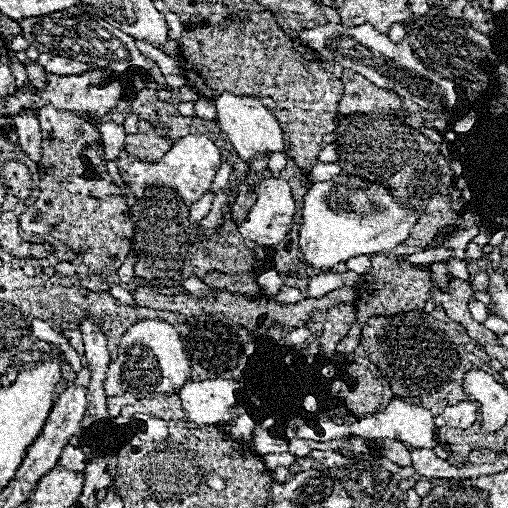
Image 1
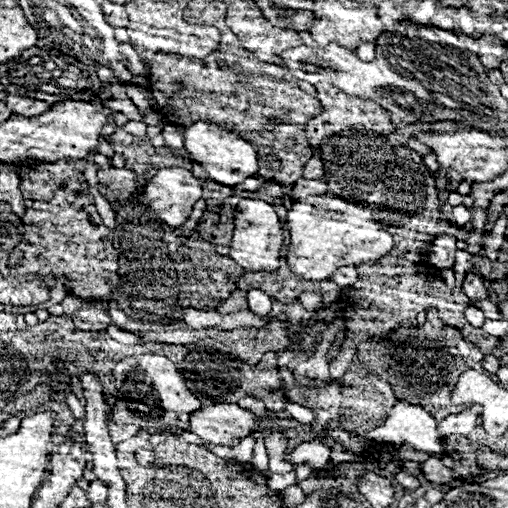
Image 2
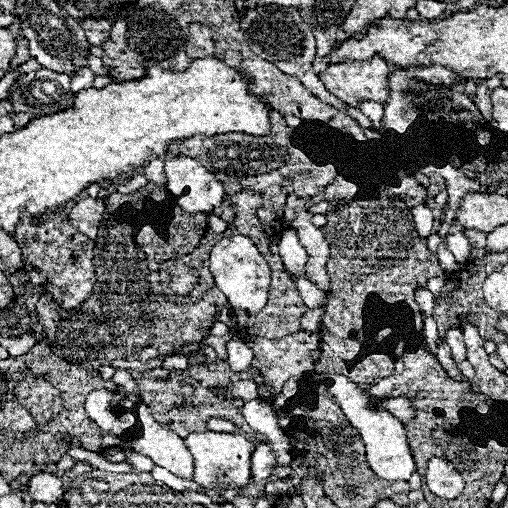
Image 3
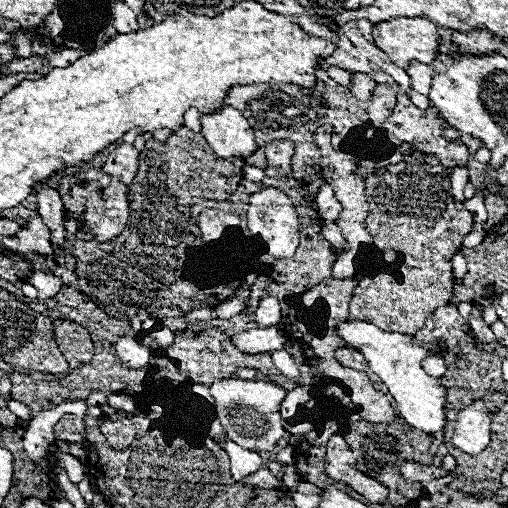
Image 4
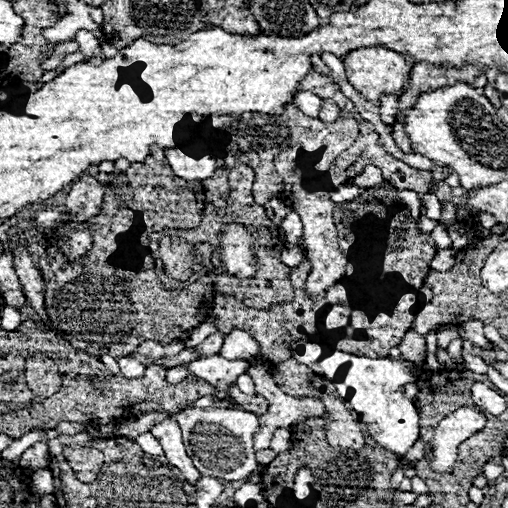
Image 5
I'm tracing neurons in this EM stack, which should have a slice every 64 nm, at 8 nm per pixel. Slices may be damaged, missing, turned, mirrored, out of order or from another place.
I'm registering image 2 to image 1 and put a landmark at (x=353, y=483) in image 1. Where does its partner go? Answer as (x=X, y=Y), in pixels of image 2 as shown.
(x=361, y=496)

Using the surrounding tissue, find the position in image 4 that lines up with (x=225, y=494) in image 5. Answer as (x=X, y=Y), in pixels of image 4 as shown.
(x=257, y=467)

